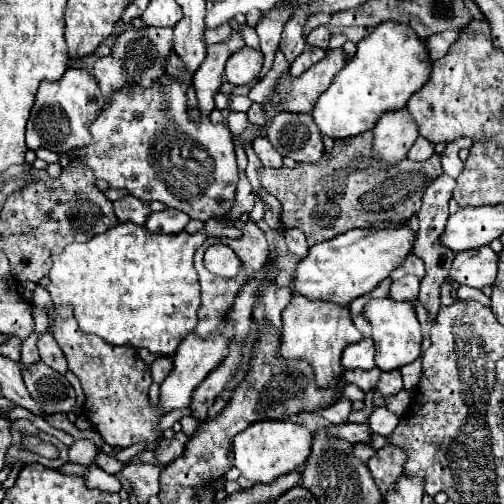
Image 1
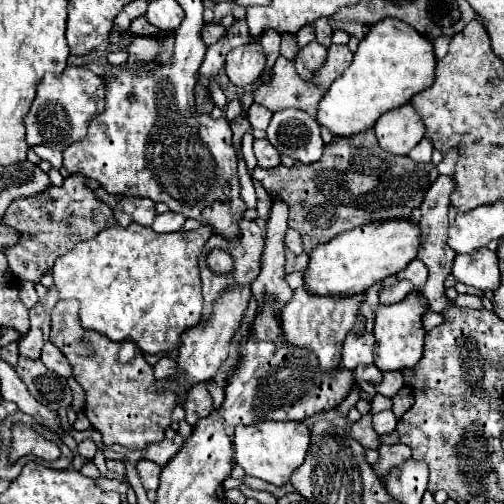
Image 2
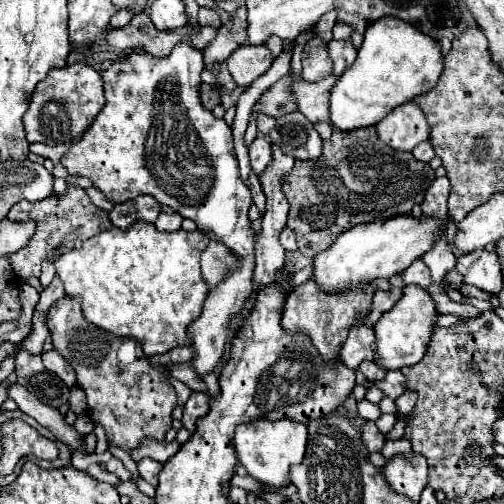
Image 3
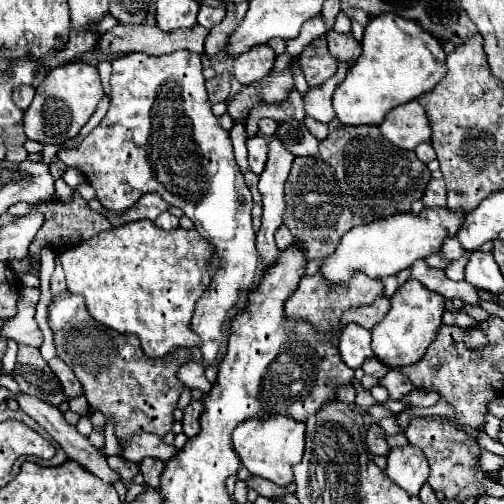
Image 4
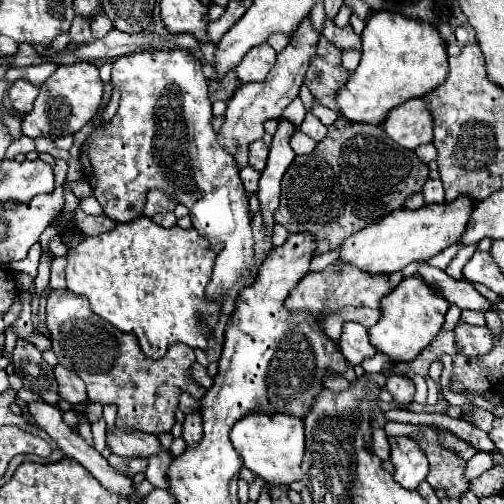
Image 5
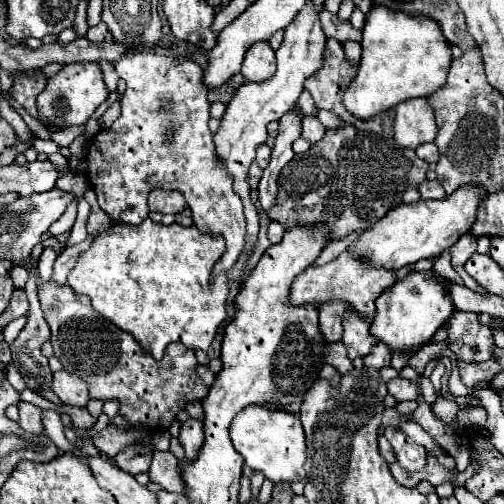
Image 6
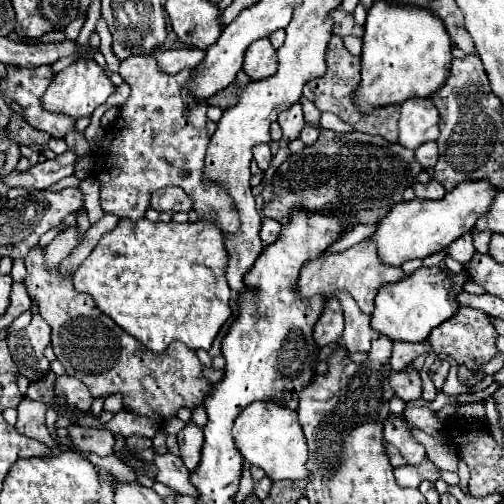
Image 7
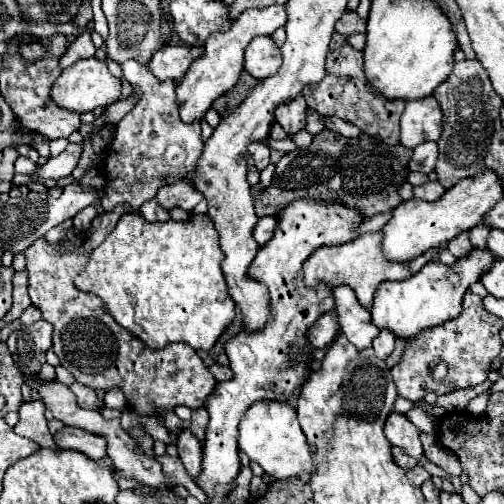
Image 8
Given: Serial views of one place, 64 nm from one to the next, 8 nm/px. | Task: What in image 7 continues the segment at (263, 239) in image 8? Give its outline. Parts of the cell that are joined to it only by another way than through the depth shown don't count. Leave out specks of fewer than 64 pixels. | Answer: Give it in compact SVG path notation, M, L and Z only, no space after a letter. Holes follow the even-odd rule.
M264 218L262 228L260 228L260 238L262 238L262 244L266 244L266 246L268 246L268 244L272 244L272 242L278 238L280 230L282 230L282 224L280 224L280 222Z

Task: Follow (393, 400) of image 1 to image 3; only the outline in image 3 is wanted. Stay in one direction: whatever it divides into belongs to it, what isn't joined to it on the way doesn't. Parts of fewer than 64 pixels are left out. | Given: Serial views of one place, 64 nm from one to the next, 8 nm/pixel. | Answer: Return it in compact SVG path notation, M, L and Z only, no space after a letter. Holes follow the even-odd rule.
M406 390L400 398L396 398L396 414L402 416L402 414L410 414L412 408L416 404L416 394L412 390Z

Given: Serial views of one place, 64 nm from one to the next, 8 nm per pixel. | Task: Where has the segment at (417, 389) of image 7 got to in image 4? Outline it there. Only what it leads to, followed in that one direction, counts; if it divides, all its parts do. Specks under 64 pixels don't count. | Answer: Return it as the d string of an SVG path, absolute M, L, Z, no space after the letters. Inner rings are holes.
M390 370L390 372L380 380L380 386L384 386L384 388L388 390L388 394L390 394L392 400L400 400L400 398L406 396L410 390L414 390L414 388L412 388L412 382L410 382L406 376L402 376L400 372L396 372L396 370Z

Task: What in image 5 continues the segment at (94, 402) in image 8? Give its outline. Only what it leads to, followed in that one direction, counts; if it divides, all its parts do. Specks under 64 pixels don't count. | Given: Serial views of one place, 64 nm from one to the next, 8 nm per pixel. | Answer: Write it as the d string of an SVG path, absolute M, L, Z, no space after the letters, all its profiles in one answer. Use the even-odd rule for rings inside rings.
M56 364L54 376L58 380L58 390L60 390L62 400L68 400L70 404L86 402L86 386L74 372L66 370L62 364Z

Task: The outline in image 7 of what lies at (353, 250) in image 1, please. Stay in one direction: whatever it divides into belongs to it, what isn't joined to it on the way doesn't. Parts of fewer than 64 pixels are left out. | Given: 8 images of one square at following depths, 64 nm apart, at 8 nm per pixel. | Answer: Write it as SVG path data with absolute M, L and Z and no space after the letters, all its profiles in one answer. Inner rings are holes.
M480 180L480 184L460 184L440 200L420 200L414 198L410 202L396 204L384 220L380 220L374 234L368 236L370 242L378 248L378 258L388 266L402 266L414 258L426 258L448 248L462 234L470 232L476 220L490 208L492 204L492 188L488 188L488 180Z

